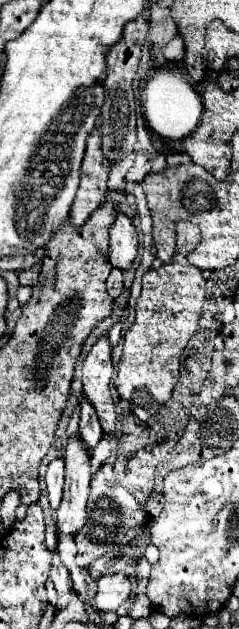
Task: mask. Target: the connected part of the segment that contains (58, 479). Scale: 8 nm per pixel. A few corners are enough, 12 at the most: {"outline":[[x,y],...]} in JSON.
{"outline":[[62,457],[50,461],[46,471],[48,501],[58,509],[64,489]]}

